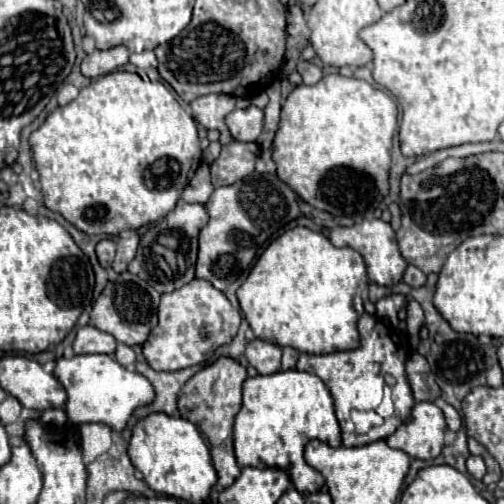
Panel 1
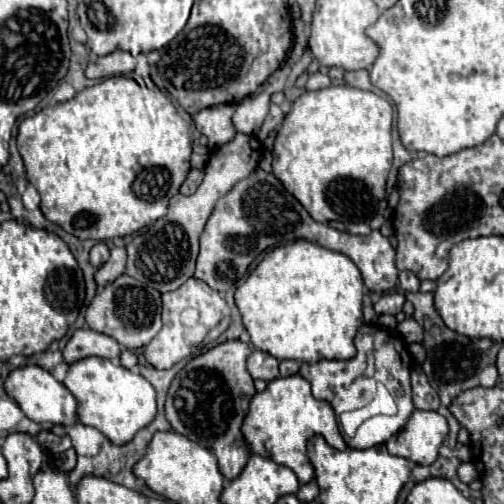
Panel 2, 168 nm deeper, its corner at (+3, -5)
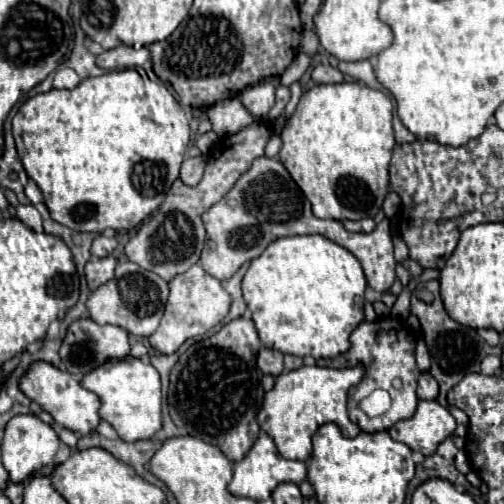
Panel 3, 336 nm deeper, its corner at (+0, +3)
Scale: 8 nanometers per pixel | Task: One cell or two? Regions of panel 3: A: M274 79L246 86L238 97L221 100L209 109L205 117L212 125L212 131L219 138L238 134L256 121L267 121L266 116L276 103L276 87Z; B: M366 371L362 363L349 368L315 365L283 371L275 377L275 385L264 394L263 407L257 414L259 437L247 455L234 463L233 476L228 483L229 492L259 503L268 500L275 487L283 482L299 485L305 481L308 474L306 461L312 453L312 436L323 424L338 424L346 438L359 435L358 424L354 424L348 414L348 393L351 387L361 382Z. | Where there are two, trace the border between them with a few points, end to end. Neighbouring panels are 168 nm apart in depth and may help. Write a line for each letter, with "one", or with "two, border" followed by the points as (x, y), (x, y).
A: two, border (238, 96), (242, 105), (256, 120)
B: two, border (260, 431), (264, 431), (272, 439), (276, 449), (285, 458), (305, 461)

